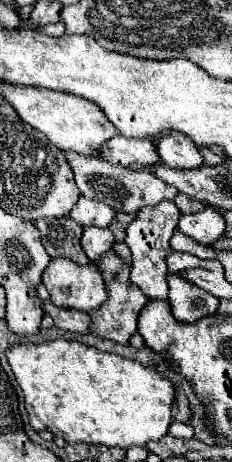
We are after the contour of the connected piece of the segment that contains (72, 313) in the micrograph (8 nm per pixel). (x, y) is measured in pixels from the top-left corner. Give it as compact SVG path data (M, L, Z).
M46 301L44 303L44 311L54 319L54 325L64 329L64 331L78 331L78 333L88 333L90 331L90 315L78 309L64 309L64 307L56 307L54 303Z

